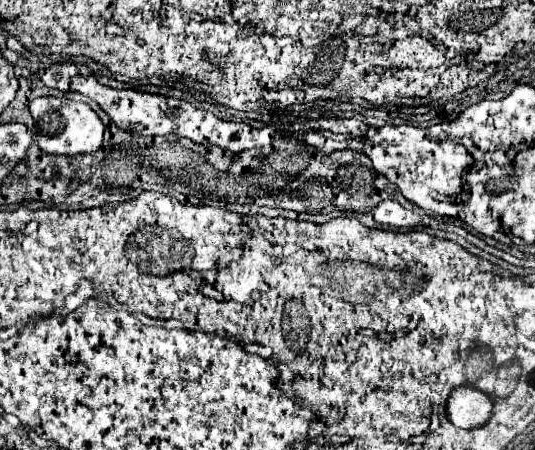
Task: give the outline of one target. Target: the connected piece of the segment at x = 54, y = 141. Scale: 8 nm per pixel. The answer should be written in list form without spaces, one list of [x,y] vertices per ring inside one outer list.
[[[47,95],[47,97],[33,99],[29,109],[31,109],[33,121],[35,121],[35,127],[33,127],[35,141],[45,153],[77,155],[77,153],[93,153],[101,147],[105,125],[87,103]]]

